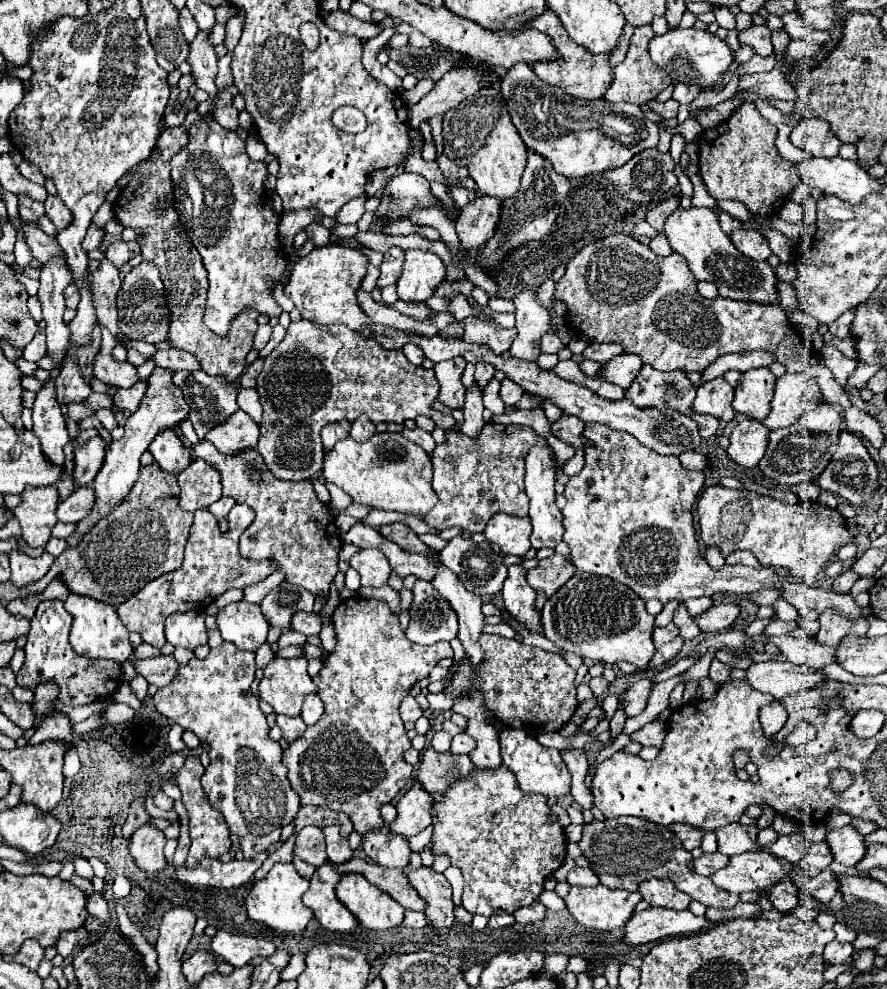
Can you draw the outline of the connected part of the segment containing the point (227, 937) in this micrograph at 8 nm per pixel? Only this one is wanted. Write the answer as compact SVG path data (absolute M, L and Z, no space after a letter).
M218 930L218 934L212 938L210 946L216 956L220 956L224 962L232 964L234 968L246 966L256 956L266 958L276 952L276 946L264 938L228 934L224 930Z

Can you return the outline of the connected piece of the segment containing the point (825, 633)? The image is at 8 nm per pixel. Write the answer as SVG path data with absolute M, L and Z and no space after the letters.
M824 610L820 614L818 622L820 622L820 630L816 634L816 640L820 644L832 646L832 648L836 648L840 644L840 638L844 638L848 634L864 636L866 630L868 630L868 620L866 618L850 620L844 614L840 614L838 610Z

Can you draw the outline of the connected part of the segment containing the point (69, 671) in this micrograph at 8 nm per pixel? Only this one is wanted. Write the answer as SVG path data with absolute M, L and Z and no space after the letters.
M46 600L40 602L28 632L26 642L26 660L22 670L16 676L18 686L36 690L42 682L56 682L58 684L58 700L70 706L84 706L98 702L106 696L112 696L120 684L122 684L122 666L112 660L90 660L84 656L78 656L70 642L68 642L68 628L70 628L72 616L64 610L62 600Z

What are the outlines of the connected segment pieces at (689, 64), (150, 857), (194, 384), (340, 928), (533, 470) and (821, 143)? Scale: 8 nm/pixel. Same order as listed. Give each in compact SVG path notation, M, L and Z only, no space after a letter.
M676 28L676 30L668 30L664 36L652 38L650 58L658 68L666 70L674 82L696 84L702 90L720 84L722 76L734 64L734 52L724 40L720 40L716 34L708 30L696 30L696 28L688 28L688 30Z
M144 824L142 830L136 830L136 834L130 838L130 856L148 876L156 876L166 868L166 858L162 852L164 842L166 838L162 830L150 824Z
M182 370L182 372L176 372L172 380L174 380L176 386L180 386L184 390L184 400L190 406L188 420L192 422L192 426L194 426L200 440L206 436L206 432L210 428L218 426L220 422L224 424L238 410L238 404L236 404L238 388L230 382L224 382L224 378L212 378L212 376L204 374L202 370L198 370L196 374L188 374L188 372Z
M330 862L318 866L314 876L310 878L310 888L302 900L314 912L314 918L320 922L322 928L332 932L350 932L358 924L352 912L348 912L334 894L338 878L340 876L332 870Z
M532 444L526 456L526 494L530 498L530 520L532 520L532 548L540 550L540 548L554 548L564 534L564 526L562 526L562 514L554 504L554 452L548 446L540 446L540 444Z
M804 118L790 134L794 146L810 152L812 156L832 158L840 150L840 140L830 132L830 126L820 118Z

